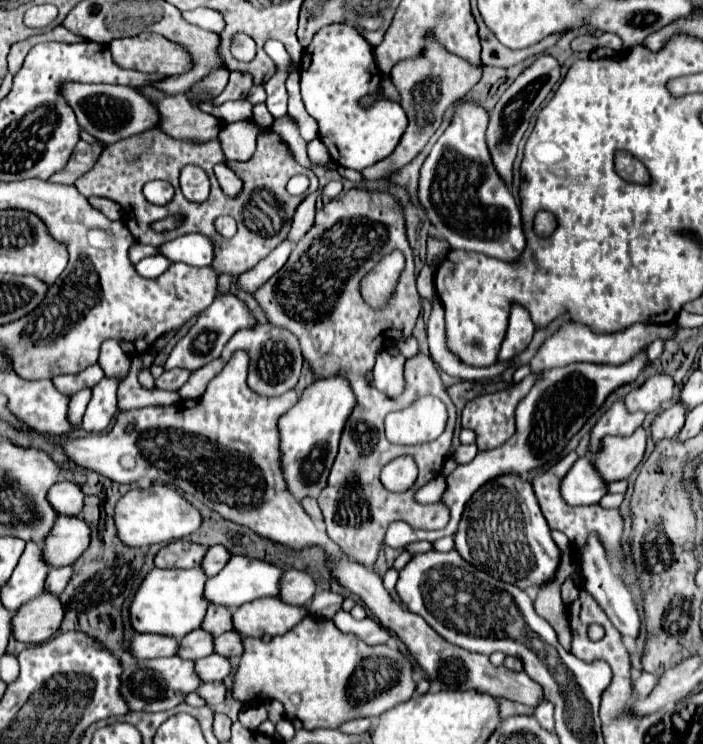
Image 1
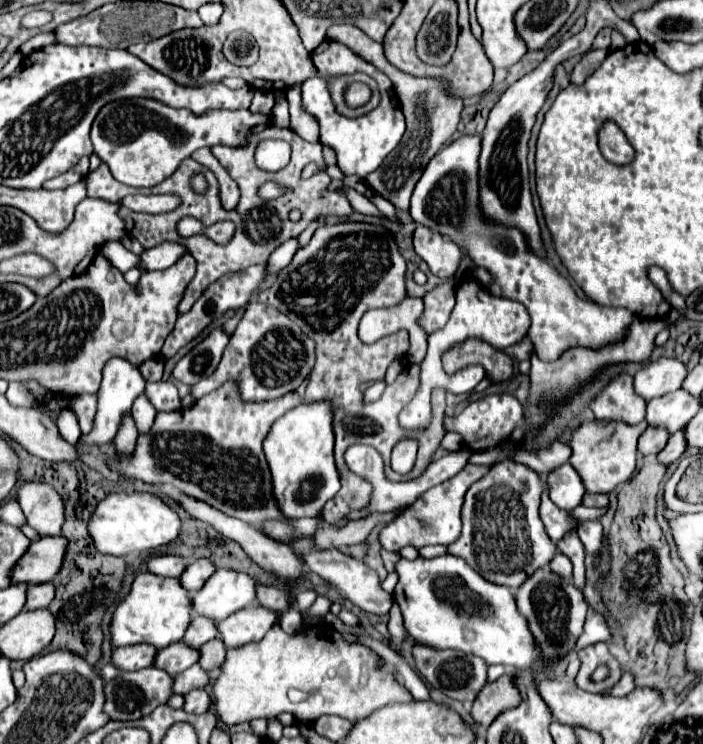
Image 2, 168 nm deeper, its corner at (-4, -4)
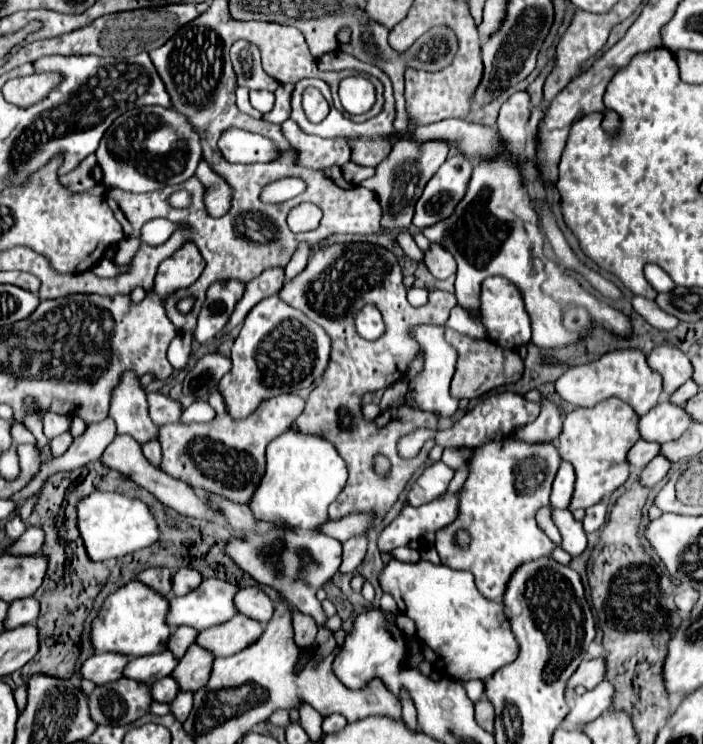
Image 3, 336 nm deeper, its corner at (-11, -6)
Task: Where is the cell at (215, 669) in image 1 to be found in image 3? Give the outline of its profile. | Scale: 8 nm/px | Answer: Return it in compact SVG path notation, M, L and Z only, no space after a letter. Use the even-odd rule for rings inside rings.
M163 678L159 682L151 684L151 698L155 698L155 702L171 702L179 692L179 686L173 678Z

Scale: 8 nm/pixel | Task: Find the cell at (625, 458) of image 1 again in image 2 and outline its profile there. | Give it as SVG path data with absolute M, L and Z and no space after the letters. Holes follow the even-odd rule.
M584 422L572 436L572 466L580 474L586 490L590 494L602 492L608 494L616 486L624 484L636 470L636 458L638 458L638 438L648 428L648 422L640 422L636 426L628 426L622 422Z

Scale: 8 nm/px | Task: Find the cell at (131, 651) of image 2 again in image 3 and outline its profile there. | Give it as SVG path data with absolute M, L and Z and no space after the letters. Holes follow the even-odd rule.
M107 652L107 654L93 654L81 664L81 678L95 682L97 686L103 686L107 682L115 682L123 676L123 668L129 662L127 656Z

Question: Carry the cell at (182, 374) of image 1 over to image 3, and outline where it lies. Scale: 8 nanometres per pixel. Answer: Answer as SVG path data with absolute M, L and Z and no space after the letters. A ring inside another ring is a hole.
M151 392L149 394L149 416L157 426L179 422L181 404L169 396L163 396L161 392Z

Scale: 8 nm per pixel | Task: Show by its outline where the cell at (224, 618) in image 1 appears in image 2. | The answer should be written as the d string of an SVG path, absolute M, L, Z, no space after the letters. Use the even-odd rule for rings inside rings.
M194 616L186 634L184 634L184 642L192 644L194 648L200 648L208 640L214 640L216 636L218 636L218 632L216 632L216 622L214 620L208 620L204 616Z

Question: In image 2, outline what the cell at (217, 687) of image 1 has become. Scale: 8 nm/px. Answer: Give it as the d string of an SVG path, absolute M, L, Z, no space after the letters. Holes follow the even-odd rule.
M196 688L190 694L186 694L186 704L184 704L186 712L190 712L190 714L204 714L210 708L212 708L212 698L210 698L210 694L206 690Z

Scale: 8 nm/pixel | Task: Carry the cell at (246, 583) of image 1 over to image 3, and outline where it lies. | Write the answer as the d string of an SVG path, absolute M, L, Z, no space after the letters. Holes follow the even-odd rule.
M207 578L189 594L169 598L167 624L171 628L191 626L195 630L223 624L237 614L233 606L233 596L237 590L239 586L233 586L231 582Z

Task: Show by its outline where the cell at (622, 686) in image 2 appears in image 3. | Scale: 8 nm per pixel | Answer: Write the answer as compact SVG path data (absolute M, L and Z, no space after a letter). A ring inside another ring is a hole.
M601 682L597 688L577 696L571 712L563 720L563 728L579 728L583 722L593 722L611 706L611 690L613 688L609 682Z

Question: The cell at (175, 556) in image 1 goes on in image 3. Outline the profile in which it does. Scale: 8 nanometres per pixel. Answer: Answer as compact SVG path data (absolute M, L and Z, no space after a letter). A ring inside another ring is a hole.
M147 568L137 576L137 580L153 588L161 596L167 596L171 592L171 574L173 572L169 572L167 568Z

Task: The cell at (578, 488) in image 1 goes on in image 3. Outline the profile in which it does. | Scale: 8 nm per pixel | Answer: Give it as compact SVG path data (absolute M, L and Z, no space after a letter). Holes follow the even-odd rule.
M561 462L557 478L553 482L553 492L551 492L551 504L555 508L567 508L569 500L573 496L575 488L575 470L569 462Z

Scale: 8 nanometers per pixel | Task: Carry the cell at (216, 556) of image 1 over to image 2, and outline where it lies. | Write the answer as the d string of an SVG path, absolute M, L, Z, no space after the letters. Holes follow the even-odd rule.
M194 560L188 564L184 574L180 576L180 582L186 590L196 592L204 586L204 582L208 580L208 576L212 576L214 570L216 570L216 566L212 564L212 560Z

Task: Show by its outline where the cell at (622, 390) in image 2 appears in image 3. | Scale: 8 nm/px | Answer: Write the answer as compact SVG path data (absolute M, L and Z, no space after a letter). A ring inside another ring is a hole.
M623 348L607 352L595 362L569 368L555 382L555 390L563 400L571 402L573 406L585 406L585 408L615 396L627 402L639 416L643 416L659 402L659 394L663 392L663 380L659 378L659 374L655 374L655 370L647 366L647 358L639 348Z

